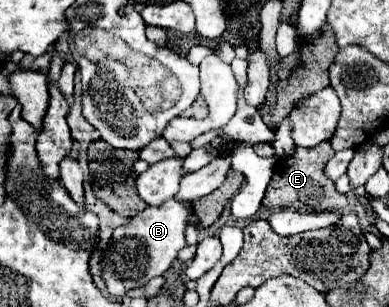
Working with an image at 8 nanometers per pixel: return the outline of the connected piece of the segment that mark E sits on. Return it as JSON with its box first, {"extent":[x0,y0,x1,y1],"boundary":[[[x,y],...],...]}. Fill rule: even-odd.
{"extent":[262,141,346,211],"boundary":[[[322,141],[316,147],[296,147],[292,155],[282,157],[276,161],[274,177],[266,189],[262,205],[268,209],[274,207],[290,207],[296,211],[328,211],[328,209],[342,209],[346,207],[346,195],[338,193],[334,183],[324,175],[326,161],[334,155],[330,141]]]}

